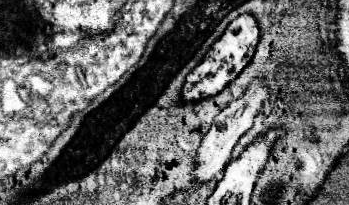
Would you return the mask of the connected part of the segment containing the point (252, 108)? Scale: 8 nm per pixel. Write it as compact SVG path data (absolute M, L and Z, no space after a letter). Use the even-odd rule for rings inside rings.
M254 80L254 84L246 90L246 96L242 96L242 98L230 102L230 104L214 118L212 128L210 128L208 134L202 138L200 148L196 150L196 162L194 162L194 172L192 172L192 174L194 174L194 180L198 182L198 186L200 186L200 184L208 184L210 180L214 180L214 178L218 178L218 176L222 174L222 170L226 168L226 164L228 164L230 158L232 158L232 148L238 144L240 136L252 126L252 120L254 120L254 116L258 114L260 106L262 106L262 102L266 100L268 94L270 94L270 92L268 92L264 80Z

